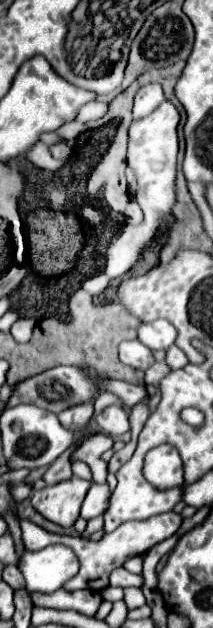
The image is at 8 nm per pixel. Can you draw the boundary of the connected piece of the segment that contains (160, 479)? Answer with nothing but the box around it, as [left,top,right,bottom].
[144,445,184,489]

